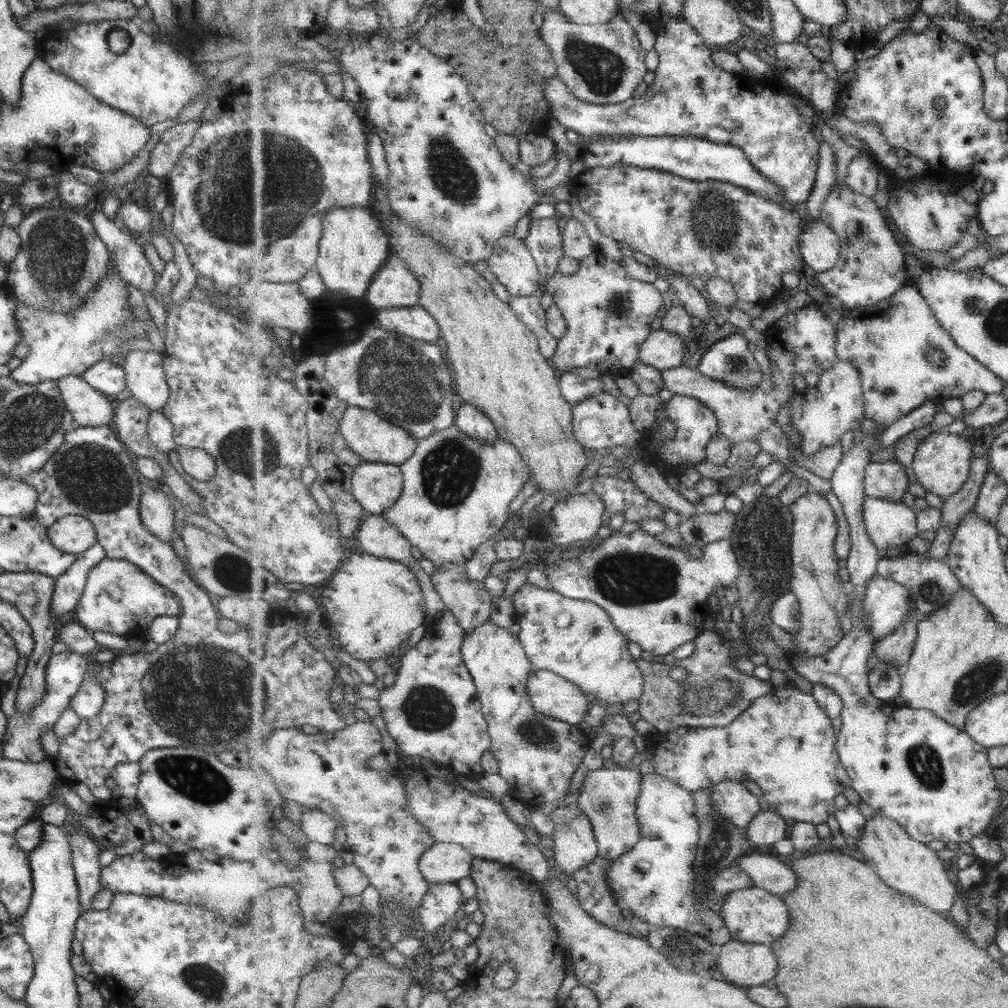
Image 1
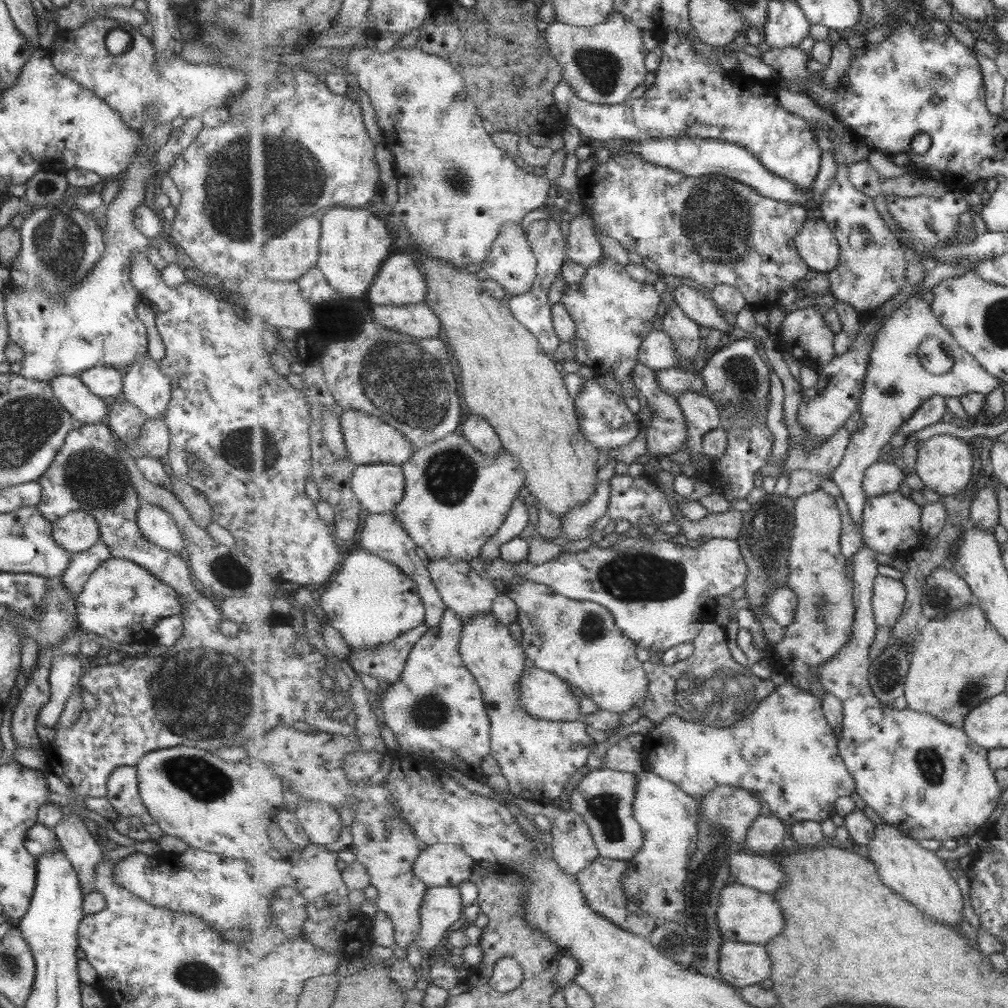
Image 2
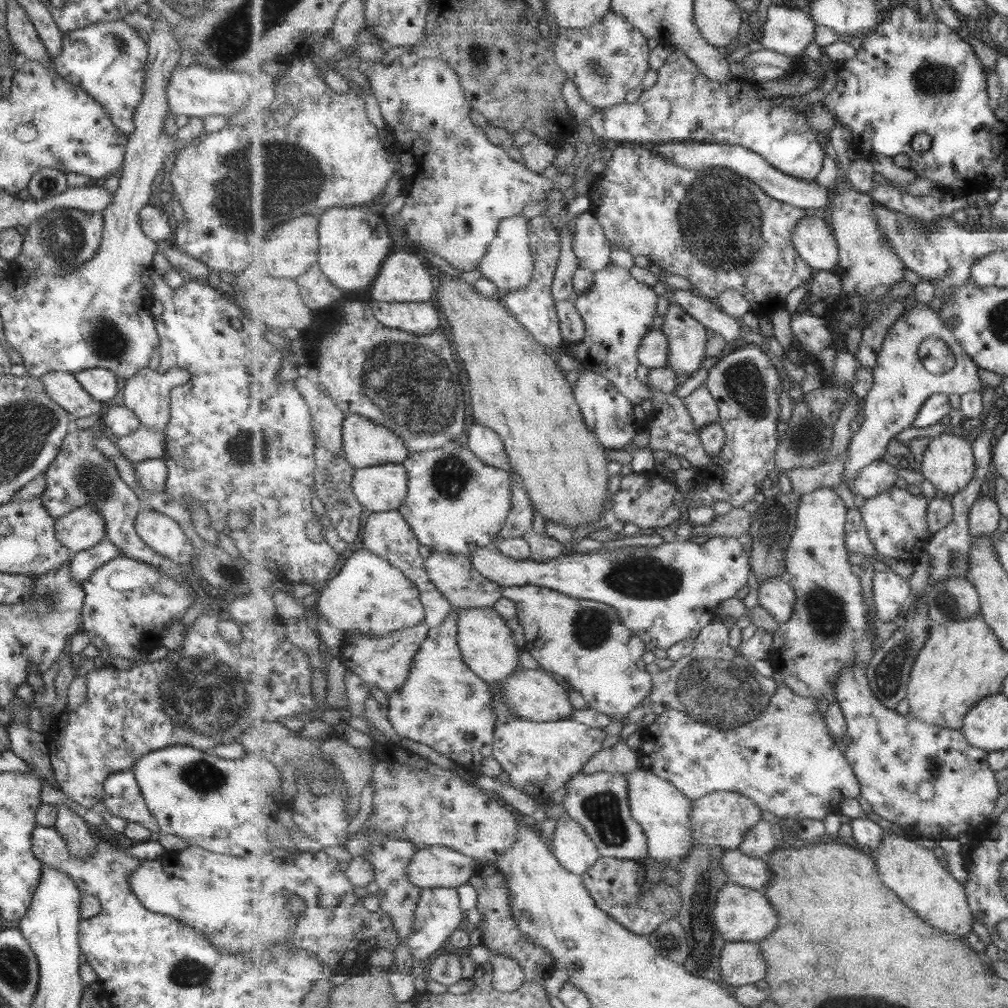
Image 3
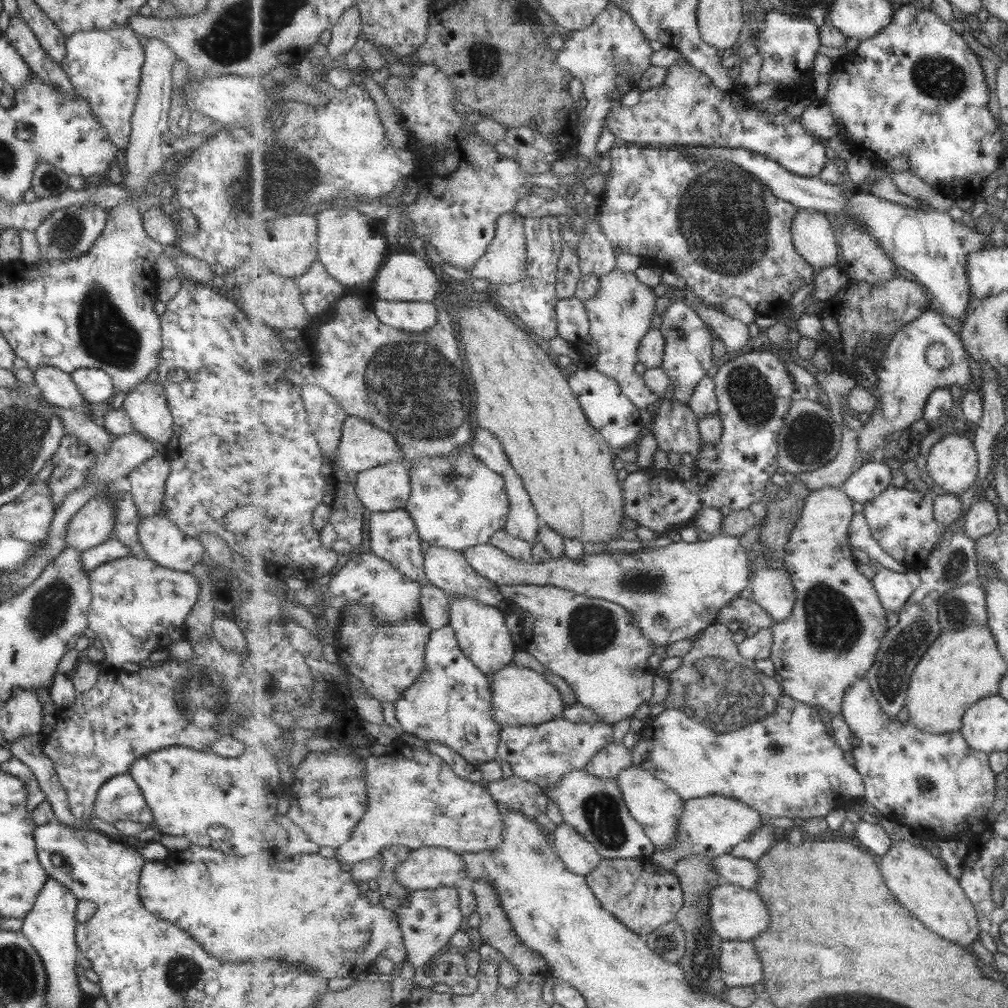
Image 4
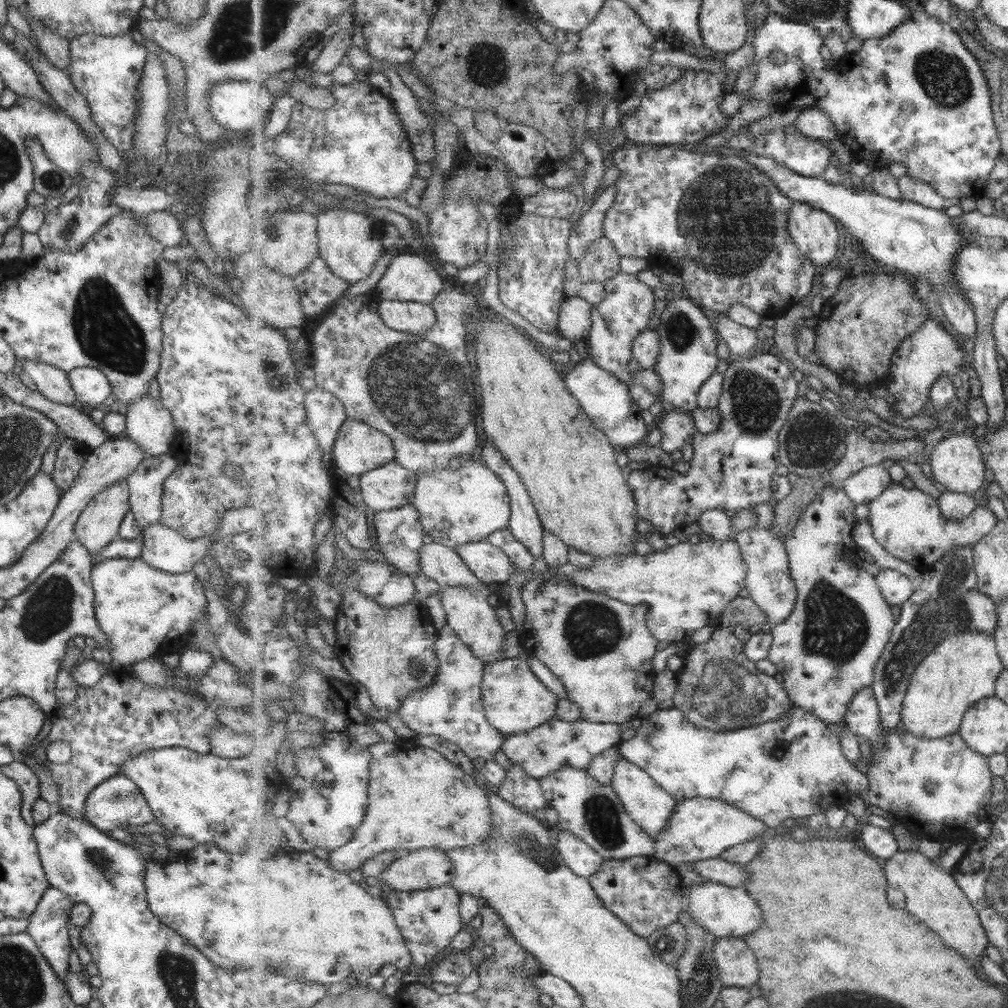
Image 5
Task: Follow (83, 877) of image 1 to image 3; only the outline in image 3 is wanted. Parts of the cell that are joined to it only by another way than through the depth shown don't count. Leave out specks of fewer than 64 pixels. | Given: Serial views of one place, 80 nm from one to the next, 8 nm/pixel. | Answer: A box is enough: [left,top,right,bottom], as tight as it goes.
[55,805,96,856]

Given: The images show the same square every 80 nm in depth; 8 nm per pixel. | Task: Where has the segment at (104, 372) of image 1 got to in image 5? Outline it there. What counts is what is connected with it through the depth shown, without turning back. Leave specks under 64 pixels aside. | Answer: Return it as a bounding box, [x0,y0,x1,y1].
[66,368,111,409]

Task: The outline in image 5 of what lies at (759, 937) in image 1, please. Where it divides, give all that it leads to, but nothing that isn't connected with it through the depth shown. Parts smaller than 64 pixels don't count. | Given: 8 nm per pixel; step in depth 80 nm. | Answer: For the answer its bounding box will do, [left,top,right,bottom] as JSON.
[683,880,763,938]

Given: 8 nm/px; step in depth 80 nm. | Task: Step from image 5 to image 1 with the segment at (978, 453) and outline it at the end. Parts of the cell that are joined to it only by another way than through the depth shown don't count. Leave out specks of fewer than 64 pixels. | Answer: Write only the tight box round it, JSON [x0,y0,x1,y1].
[912,429,973,499]

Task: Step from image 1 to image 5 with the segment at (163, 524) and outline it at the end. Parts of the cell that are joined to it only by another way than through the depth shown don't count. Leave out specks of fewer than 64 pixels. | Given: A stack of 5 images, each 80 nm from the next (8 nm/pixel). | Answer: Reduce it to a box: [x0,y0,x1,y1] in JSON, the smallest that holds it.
[139,522,211,574]

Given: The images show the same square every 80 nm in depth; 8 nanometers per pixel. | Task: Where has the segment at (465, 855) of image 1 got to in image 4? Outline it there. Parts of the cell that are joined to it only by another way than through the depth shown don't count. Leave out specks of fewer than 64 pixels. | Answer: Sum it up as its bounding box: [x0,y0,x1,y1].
[395,847,474,890]

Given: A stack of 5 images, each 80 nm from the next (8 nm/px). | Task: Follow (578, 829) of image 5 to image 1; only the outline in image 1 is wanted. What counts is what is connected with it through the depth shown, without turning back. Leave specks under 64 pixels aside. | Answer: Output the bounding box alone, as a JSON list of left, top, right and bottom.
[577,767,642,861]

